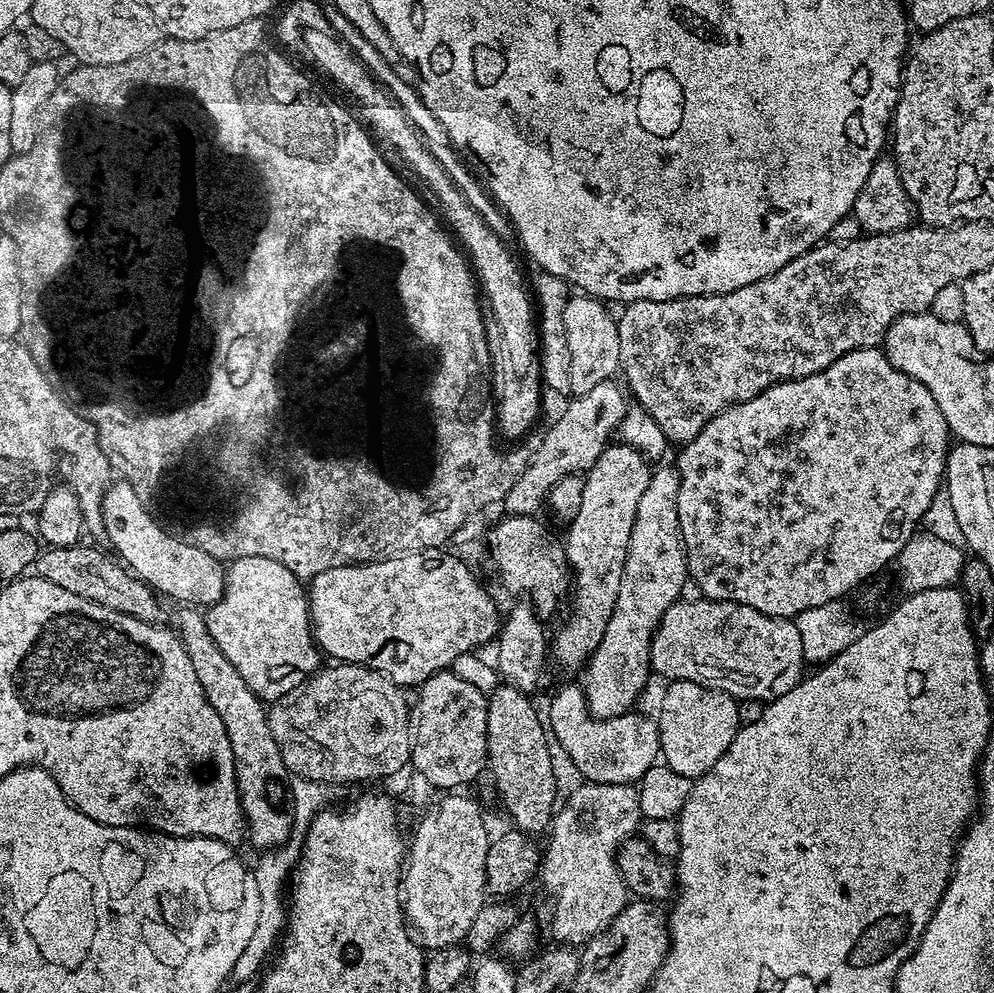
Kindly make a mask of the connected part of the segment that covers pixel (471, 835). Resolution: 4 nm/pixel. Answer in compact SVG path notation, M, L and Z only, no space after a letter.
M444 794L437 804L429 803L428 808L424 812L424 817L416 824L416 833L410 836L410 851L406 856L406 863L402 869L400 877L400 902L404 910L405 921L413 933L418 937L419 943L425 949L435 950L439 948L448 948L452 945L459 945L461 941L467 937L470 925L474 922L474 918L478 918L478 910L482 910L482 906L486 903L486 850L490 843L490 835L488 836L488 828L484 825L484 816L480 813L480 808L468 796L460 796L464 794Z

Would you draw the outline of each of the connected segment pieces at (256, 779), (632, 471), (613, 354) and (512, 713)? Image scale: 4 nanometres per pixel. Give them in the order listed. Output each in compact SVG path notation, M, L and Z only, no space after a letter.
M192 606L177 607L175 631L184 644L186 654L190 654L190 662L194 666L194 674L198 674L198 682L202 682L202 690L214 706L218 718L222 718L222 726L226 726L226 738L230 738L230 750L234 750L234 766L236 767L236 793L240 796L240 805L244 811L244 823L246 825L246 836L252 839L252 844L257 850L269 850L279 847L291 830L292 809L289 805L289 785L286 781L290 774L284 768L282 754L278 750L278 742L274 734L270 734L268 725L268 712L265 701L246 686L246 678L234 670L234 666L226 659L226 654L218 650L214 638L206 630L204 612Z
M623 442L609 443L604 449L604 453L594 462L594 466L588 469L584 479L584 489L582 490L582 504L578 509L577 517L567 525L568 540L566 539L566 551L568 554L568 567L574 573L574 587L570 592L570 605L572 604L572 613L564 620L564 625L553 635L550 640L550 652L553 657L556 656L560 660L564 660L564 664L568 668L583 669L591 660L594 650L598 650L598 646L602 642L602 634L606 634L606 622L610 622L610 614L614 614L614 602L618 602L618 586L622 586L622 570L626 566L626 554L630 546L630 530L634 530L634 514L638 510L638 501L641 500L643 492L646 490L646 482L650 482L652 477L649 461L644 458L640 450L632 448L631 445Z
M587 294L569 295L566 302L562 326L566 332L566 346L570 354L568 392L573 397L586 394L586 390L594 390L594 386L613 379L620 372L617 317L611 316L604 308L607 307L601 301Z
M507 682L501 683L501 685L501 688L496 688L493 692L489 691L487 693L488 709L486 710L486 742L488 743L488 762L486 768L489 773L492 771L492 780L496 783L496 792L500 795L500 800L504 803L504 808L508 811L509 818L516 823L513 825L525 834L537 834L536 832L544 834L549 831L553 815L558 807L558 796L556 800L556 772L552 769L552 752L548 749L548 740L550 744L550 732L546 727L545 721L542 719L541 713L540 716L536 713L536 708L532 705L533 697L529 695L529 693L520 692L513 686L513 684Z

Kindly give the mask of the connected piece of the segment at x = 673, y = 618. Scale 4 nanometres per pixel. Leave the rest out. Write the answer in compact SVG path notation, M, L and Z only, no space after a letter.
M683 598L676 601L662 614L660 626L656 629L652 639L652 672L655 675L665 676L665 681L685 680L690 683L698 683L702 687L713 688L716 691L722 691L733 696L737 701L741 700L759 700L761 702L771 702L777 700L786 690L794 690L794 686L800 683L806 672L806 661L802 654L802 638L798 635L798 628L792 618L783 616L767 616L758 610L754 610L745 604L735 604L729 600L699 600L698 602L686 602Z

